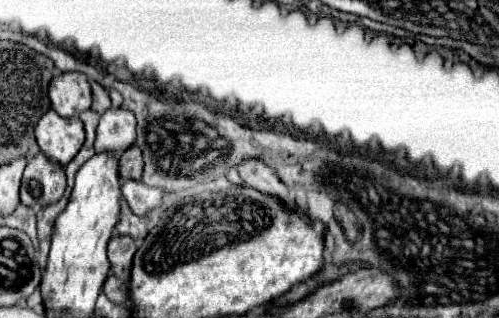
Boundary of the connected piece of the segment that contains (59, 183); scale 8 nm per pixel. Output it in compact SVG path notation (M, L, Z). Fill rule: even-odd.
M39 153L33 157L23 173L21 203L27 207L45 207L59 201L65 193L63 165Z

